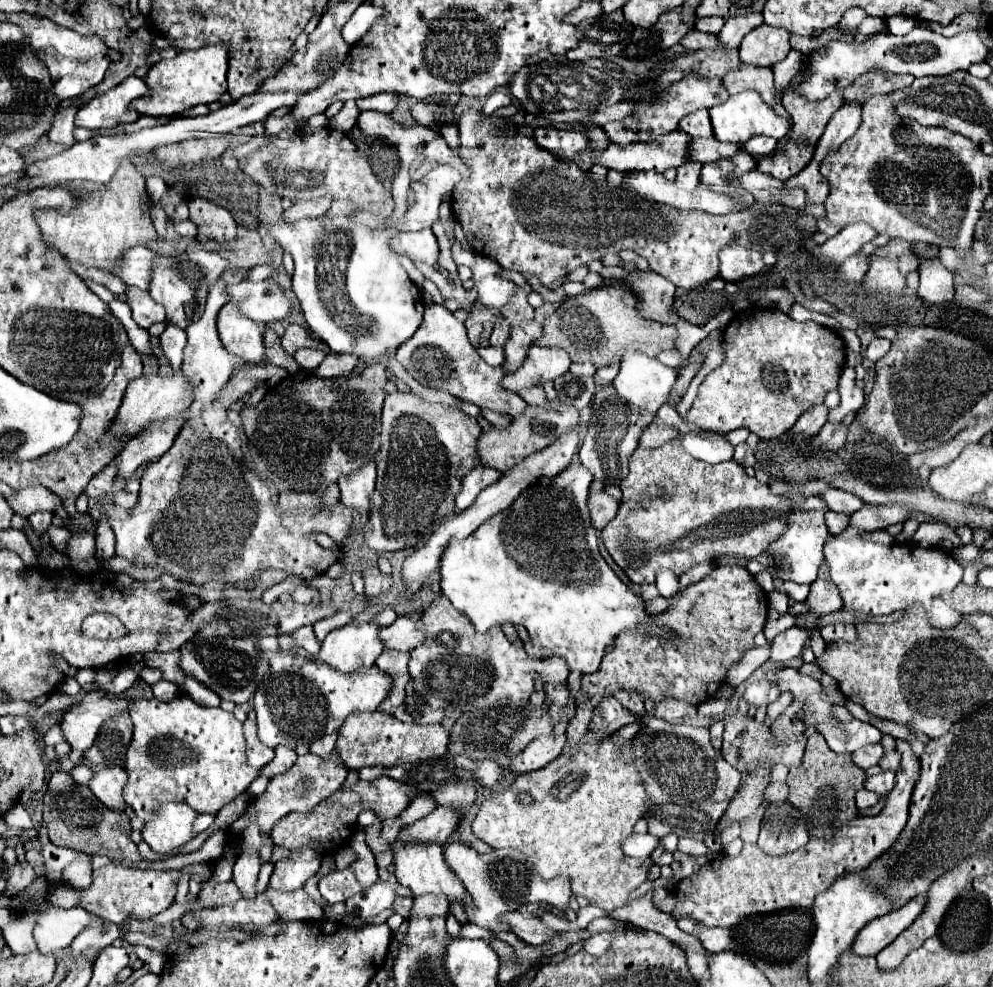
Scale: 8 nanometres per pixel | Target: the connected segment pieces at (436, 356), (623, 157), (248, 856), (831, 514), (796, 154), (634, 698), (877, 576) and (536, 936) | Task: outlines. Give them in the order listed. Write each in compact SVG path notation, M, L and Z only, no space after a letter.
M438 303L426 305L422 327L418 327L418 331L414 333L414 339L408 339L404 345L398 347L396 359L418 383L448 391L450 395L462 401L474 403L478 407L492 409L512 419L522 415L522 411L528 407L520 395L500 387L504 369L488 365L468 341L464 323L460 323L446 307Z
M672 131L672 133L666 133L658 141L652 141L652 143L630 143L626 147L620 147L616 143L608 143L608 147L596 157L590 155L590 149L582 151L578 157L586 165L598 163L598 165L604 165L604 167L616 169L616 171L656 171L656 173L664 173L668 167L680 167L682 163L688 161L690 141L692 141L692 137L688 137L684 131Z
M256 851L240 853L234 865L234 877L232 881L238 885L240 893L244 899L252 901L256 897L256 881L258 881L258 871L260 871L260 859Z
M828 511L826 513L826 525L828 525L828 531L832 535L842 533L848 527L848 521L850 521L848 515L842 515L842 513L836 513L836 511Z
M834 91L834 95L830 95L828 99L816 101L816 103L810 103L810 101L806 101L804 97L800 97L796 93L784 93L782 95L782 105L792 115L792 133L790 133L790 139L788 139L784 151L774 153L772 157L762 157L758 161L756 169L762 171L762 173L768 173L768 175L772 175L772 177L776 177L780 181L786 181L792 175L800 173L810 163L810 159L814 155L814 149L816 149L816 143L818 143L820 135L824 133L826 123L830 121L832 113L844 105L844 99L842 99L842 91Z
M618 691L618 695L614 693L614 697L622 703L622 707L624 709L628 709L630 713L646 713L644 711L644 699L640 697L640 695L636 695L636 693L630 693L630 691Z
M830 537L824 547L830 579L836 583L844 609L864 615L890 615L898 609L908 609L914 603L928 605L942 593L952 591L962 581L962 565L938 547L920 547L910 543L880 545L862 537L842 539Z
M510 911L508 915L502 915L502 921L506 921L512 927L512 933L522 939L524 943L540 945L552 935L554 931L548 929L538 915L522 915L518 911Z

